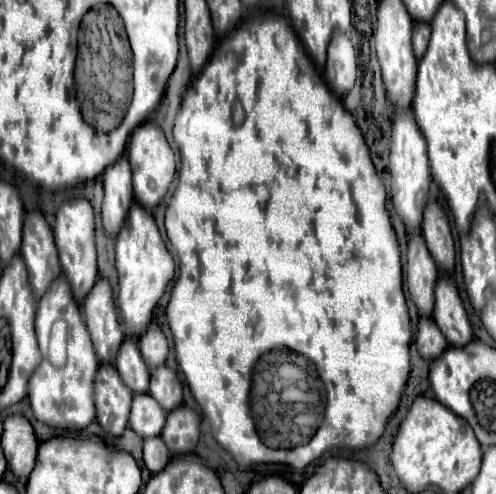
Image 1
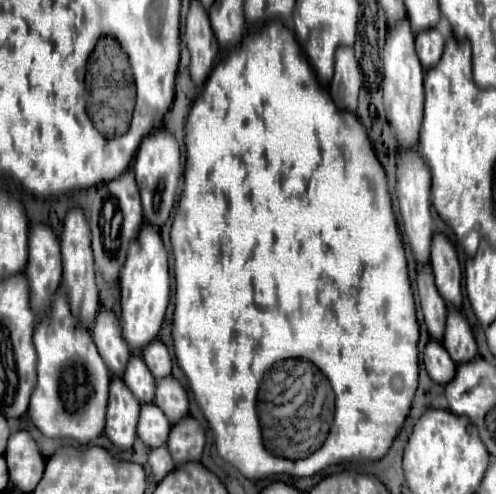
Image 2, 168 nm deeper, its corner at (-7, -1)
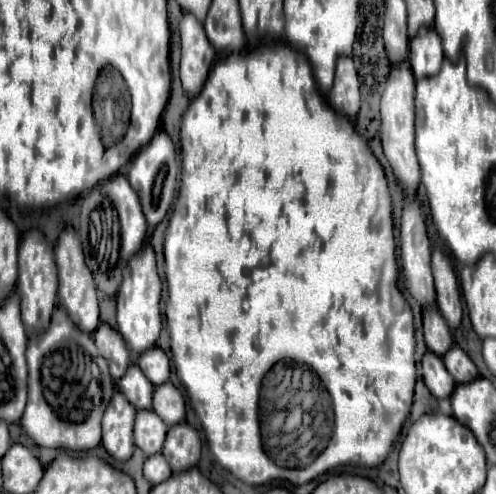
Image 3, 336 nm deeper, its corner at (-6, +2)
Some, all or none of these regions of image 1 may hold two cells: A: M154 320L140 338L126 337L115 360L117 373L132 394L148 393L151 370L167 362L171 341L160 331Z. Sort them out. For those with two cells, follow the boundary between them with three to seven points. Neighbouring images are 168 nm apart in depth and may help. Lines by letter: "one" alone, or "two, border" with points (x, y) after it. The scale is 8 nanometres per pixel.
A: two, border (137, 340), (136, 344), (140, 356), (150, 370)

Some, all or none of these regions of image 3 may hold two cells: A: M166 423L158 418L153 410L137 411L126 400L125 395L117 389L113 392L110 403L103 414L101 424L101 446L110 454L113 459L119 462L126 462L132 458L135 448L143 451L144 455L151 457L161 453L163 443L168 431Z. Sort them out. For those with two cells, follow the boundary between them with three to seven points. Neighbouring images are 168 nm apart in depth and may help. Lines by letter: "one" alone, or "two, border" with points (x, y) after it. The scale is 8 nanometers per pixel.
A: two, border (137, 411), (132, 426), (132, 440), (135, 447)

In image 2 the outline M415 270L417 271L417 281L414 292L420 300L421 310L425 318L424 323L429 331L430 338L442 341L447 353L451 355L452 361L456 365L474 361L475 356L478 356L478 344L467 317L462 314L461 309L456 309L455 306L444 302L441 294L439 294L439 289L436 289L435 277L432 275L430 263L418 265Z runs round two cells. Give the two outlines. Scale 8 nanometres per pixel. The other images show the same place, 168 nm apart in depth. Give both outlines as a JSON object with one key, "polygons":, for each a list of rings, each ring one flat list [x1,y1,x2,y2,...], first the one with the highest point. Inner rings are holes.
{"polygons":[[[430,263,426,265,418,265,417,281,414,292,420,300,421,310,425,318,425,325,429,331,430,338,443,341,446,329,446,318,448,304,446,304,436,289,435,277,432,275,432,267]],[[448,305,442,343,456,365,474,361,475,356,478,356,478,344,471,325,461,309,456,309,453,305]]]}

